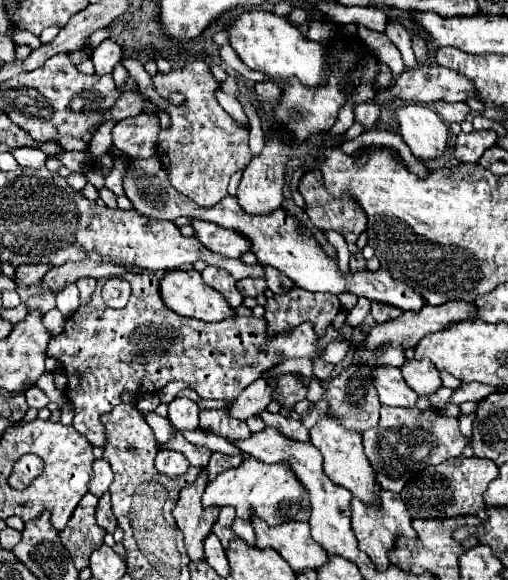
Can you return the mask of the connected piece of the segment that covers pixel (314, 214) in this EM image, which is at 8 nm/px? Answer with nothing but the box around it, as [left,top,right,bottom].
[300,170,366,254]

